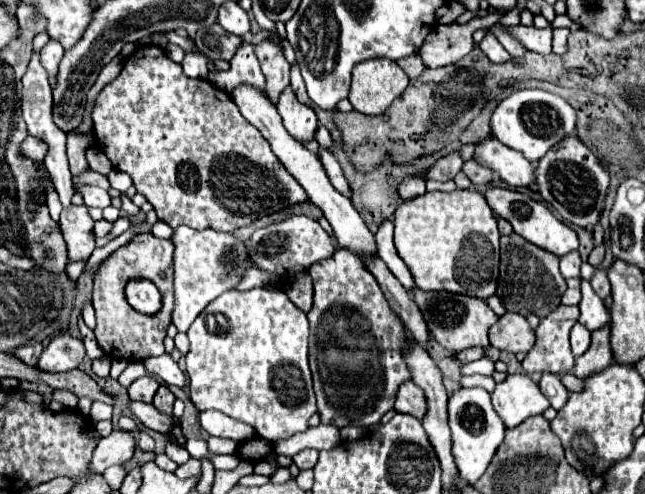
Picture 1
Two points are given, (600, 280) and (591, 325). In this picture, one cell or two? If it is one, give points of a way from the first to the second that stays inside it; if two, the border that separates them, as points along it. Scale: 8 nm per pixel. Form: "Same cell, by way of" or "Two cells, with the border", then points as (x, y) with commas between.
Two cells, with the border (589, 280), (592, 289), (596, 292), (596, 295), (598, 295), (598, 297), (601, 297), (604, 300)

